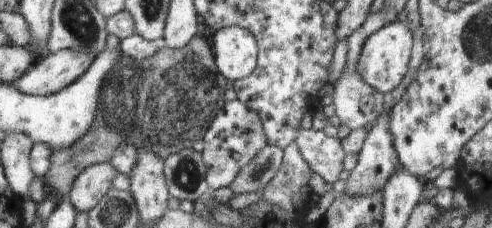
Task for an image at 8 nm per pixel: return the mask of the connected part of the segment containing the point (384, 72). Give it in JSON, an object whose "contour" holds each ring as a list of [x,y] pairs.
{"contour":[[[394,20],[368,36],[360,57],[353,62],[353,65],[370,87],[381,94],[388,94],[401,82],[401,79],[404,79],[408,71],[412,46],[413,33],[410,27]]]}

